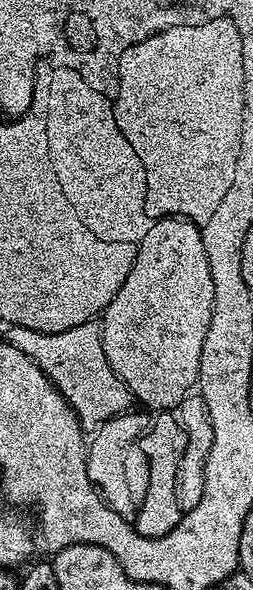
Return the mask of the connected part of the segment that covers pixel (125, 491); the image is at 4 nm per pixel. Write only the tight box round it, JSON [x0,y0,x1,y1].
[86,410,149,523]

